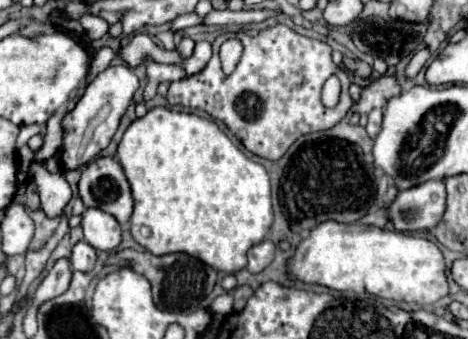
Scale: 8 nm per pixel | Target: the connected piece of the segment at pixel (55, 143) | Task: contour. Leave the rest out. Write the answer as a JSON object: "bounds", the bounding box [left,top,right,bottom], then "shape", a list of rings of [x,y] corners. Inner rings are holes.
{"bounds":[34,99,76,163],"shape":[[[72,99],[64,109],[56,111],[48,119],[46,131],[44,131],[44,145],[34,153],[34,161],[36,163],[46,163],[50,157],[54,157],[60,151],[60,145],[62,145],[62,127],[60,127],[60,121],[74,107],[74,103],[76,103],[76,99]]]}

